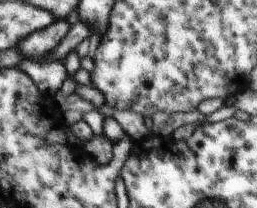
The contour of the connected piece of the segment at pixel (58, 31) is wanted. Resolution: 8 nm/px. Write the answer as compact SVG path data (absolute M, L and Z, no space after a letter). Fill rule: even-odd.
M56 19L48 27L30 33L28 37L16 43L16 49L24 55L24 59L36 63L48 62L48 55L56 49L56 45L64 40L71 25L66 19Z

